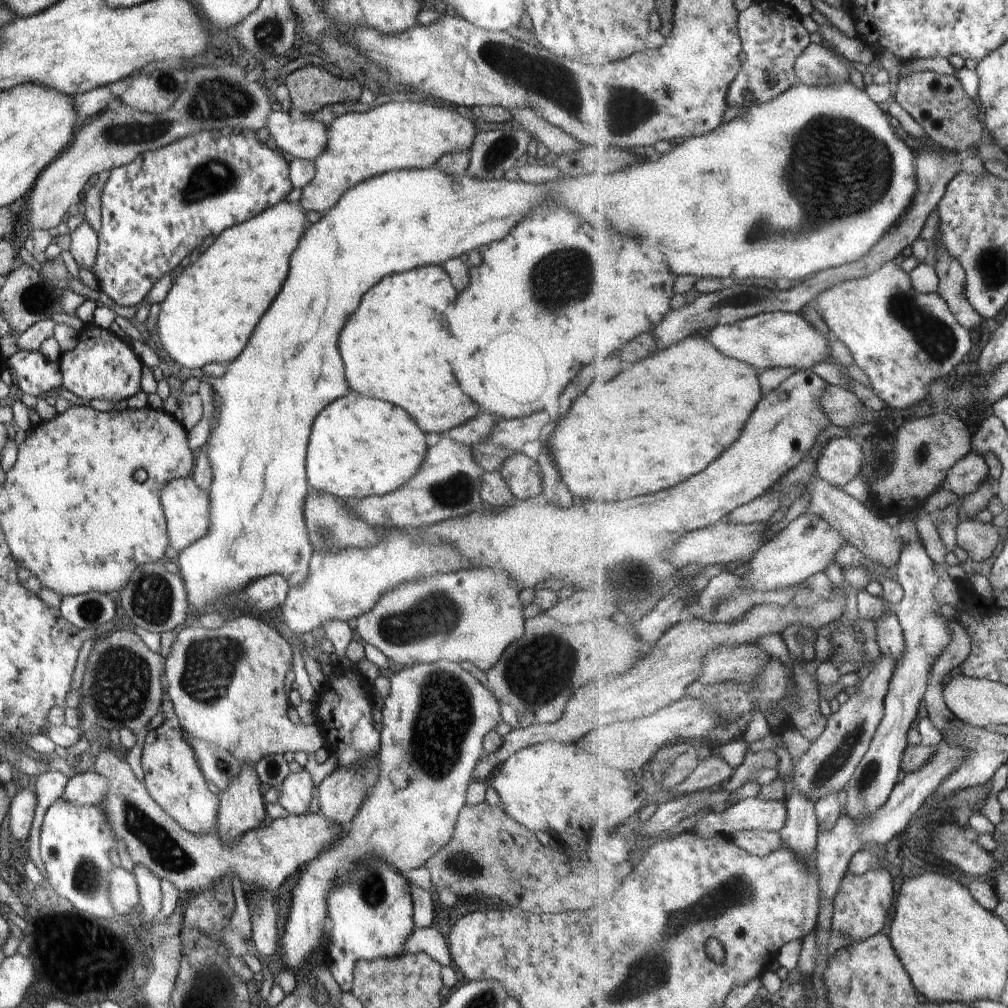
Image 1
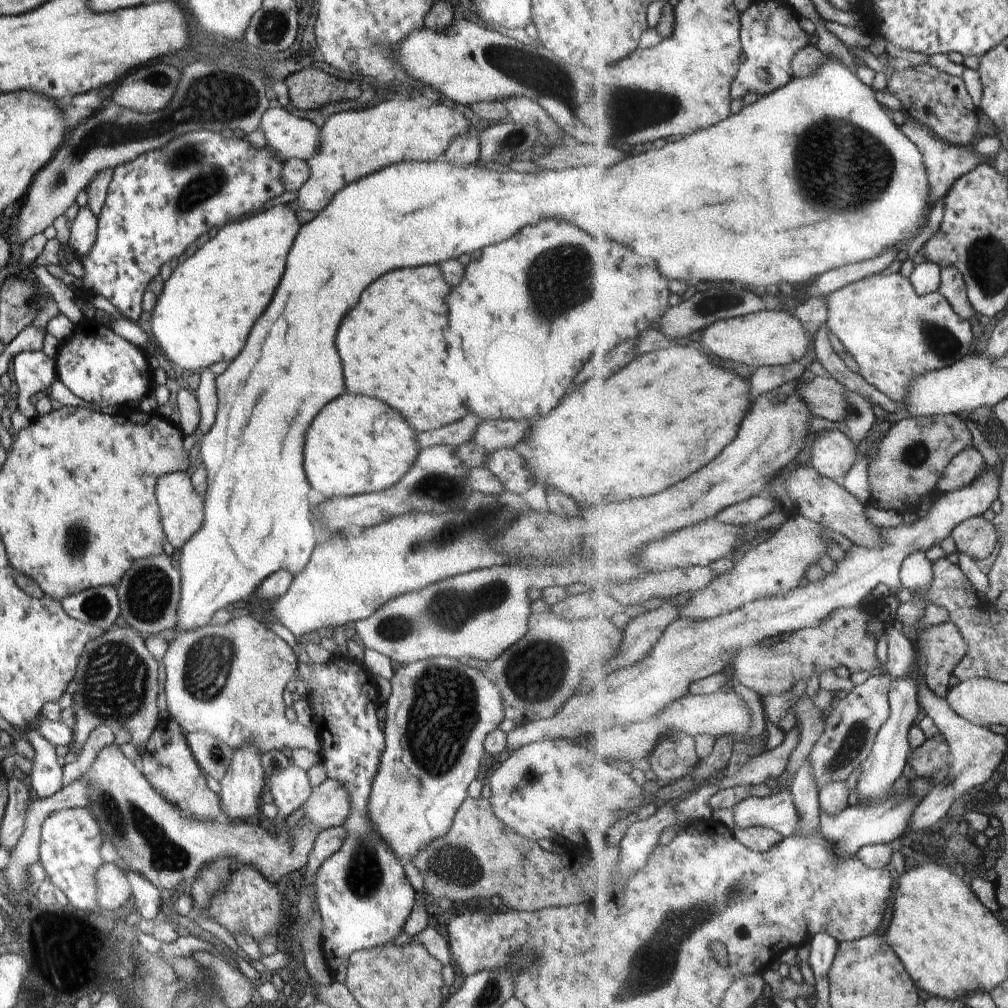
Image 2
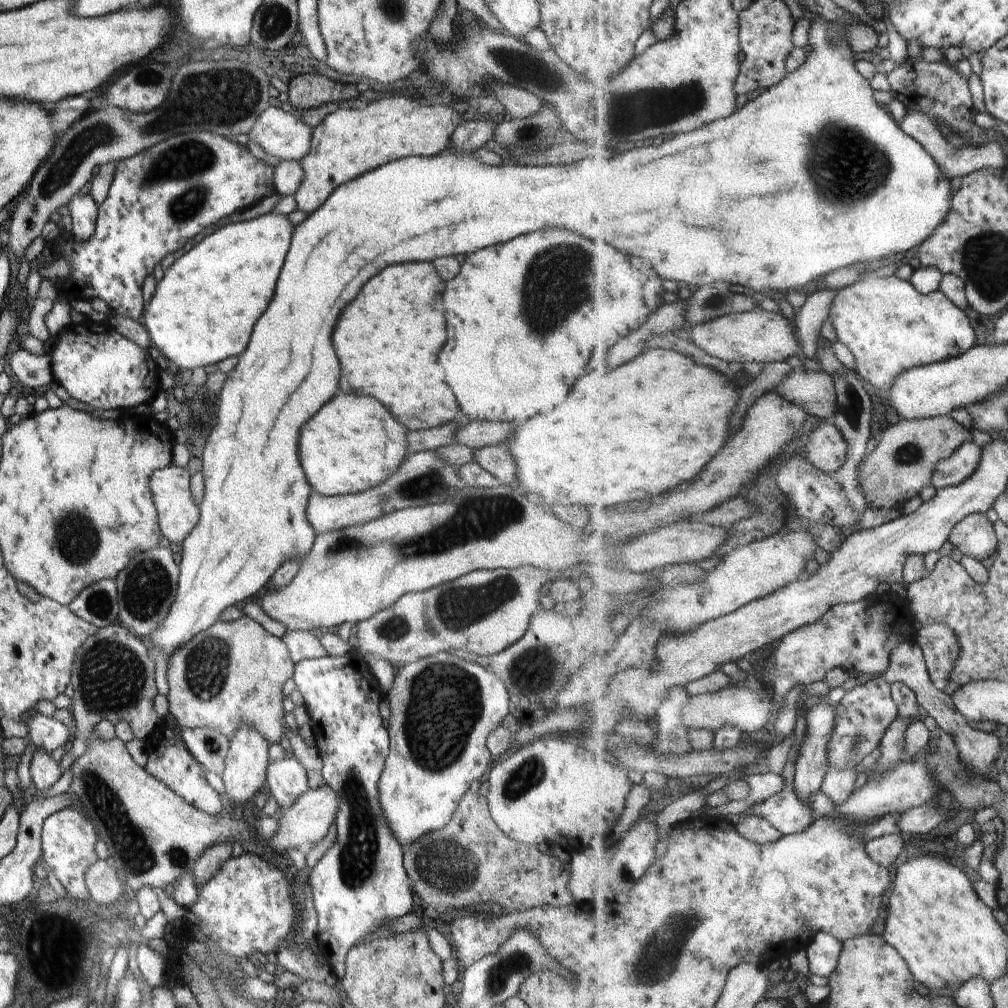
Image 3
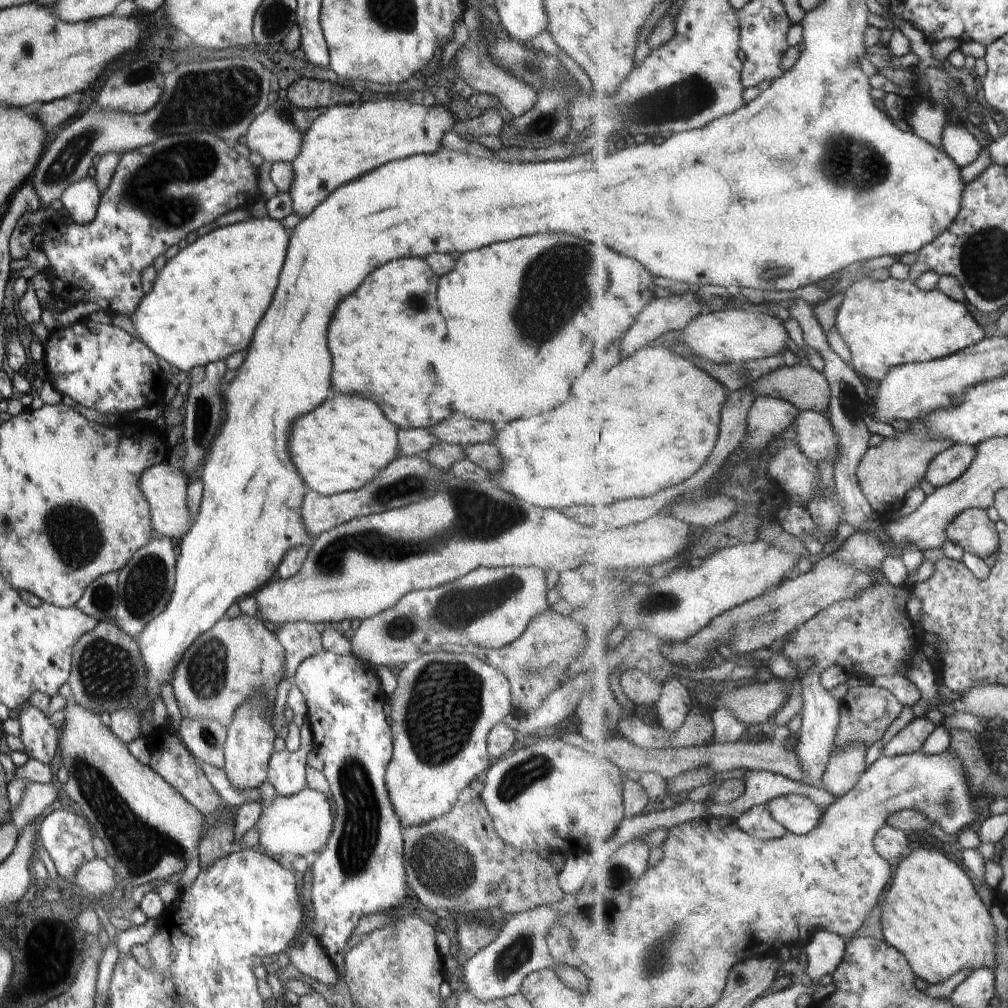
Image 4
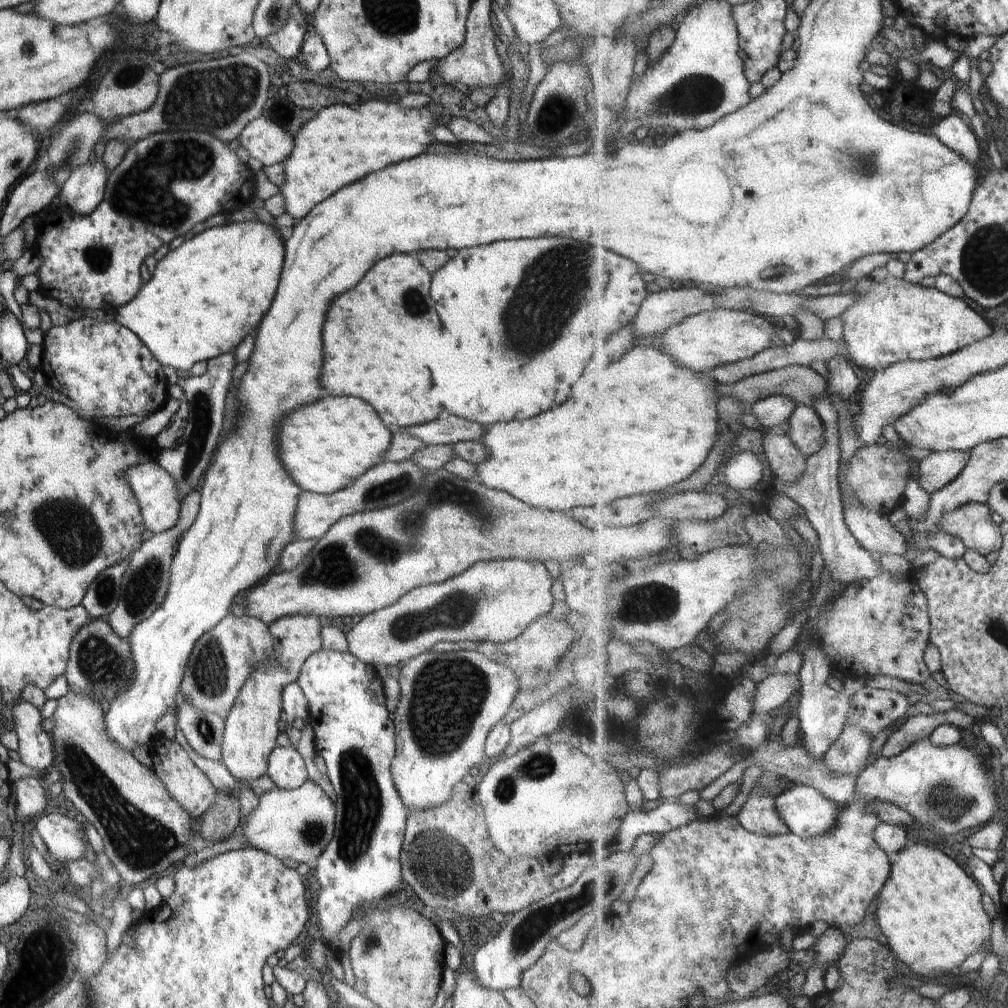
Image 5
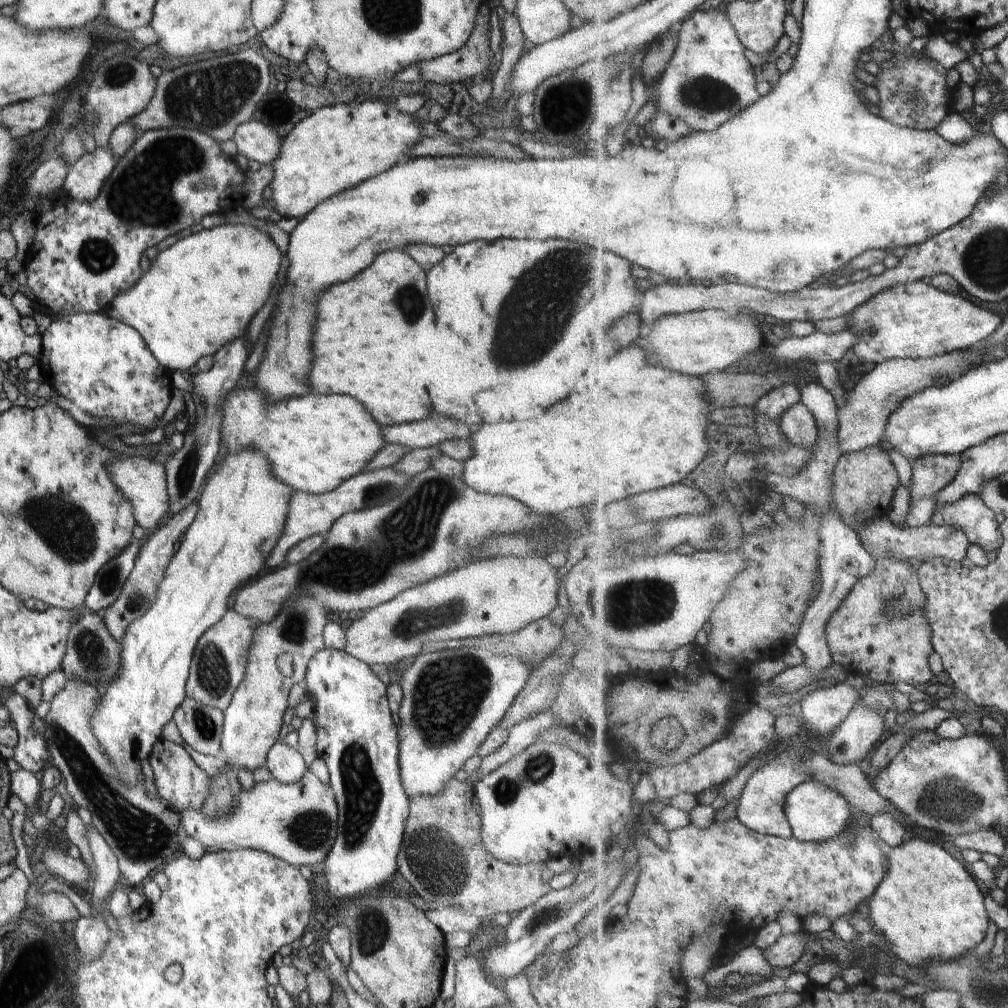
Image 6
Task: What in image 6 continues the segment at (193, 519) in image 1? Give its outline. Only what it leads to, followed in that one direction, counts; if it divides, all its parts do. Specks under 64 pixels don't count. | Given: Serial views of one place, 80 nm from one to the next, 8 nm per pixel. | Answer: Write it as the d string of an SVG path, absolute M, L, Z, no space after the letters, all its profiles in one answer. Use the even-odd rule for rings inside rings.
M116 456L108 465L112 482L127 496L138 525L149 532L157 531L167 523L171 508L167 493L167 478L164 467L153 459Z

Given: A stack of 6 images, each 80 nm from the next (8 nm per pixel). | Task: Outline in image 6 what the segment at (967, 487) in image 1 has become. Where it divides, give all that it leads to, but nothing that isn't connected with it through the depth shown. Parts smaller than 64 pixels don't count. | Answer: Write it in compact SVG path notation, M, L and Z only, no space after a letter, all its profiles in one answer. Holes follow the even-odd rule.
M924 455L913 464L912 496L930 498L953 484L963 467L962 455Z

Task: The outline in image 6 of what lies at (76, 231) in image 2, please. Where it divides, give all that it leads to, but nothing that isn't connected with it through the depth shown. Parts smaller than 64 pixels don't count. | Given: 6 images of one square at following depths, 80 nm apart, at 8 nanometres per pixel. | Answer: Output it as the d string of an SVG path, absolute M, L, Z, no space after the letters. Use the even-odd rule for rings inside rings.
M97 147L95 152L82 155L70 165L62 190L68 197L78 202L93 201L100 192L104 181L112 174L118 159L106 147Z

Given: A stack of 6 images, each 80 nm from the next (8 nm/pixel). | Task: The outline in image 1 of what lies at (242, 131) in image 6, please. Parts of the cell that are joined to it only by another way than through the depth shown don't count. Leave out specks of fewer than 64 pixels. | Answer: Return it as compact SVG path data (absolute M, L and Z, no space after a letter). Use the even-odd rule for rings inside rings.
M271 112L267 126L273 147L280 153L292 154L295 159L315 161L329 140L328 127L308 115L295 120L287 112Z

